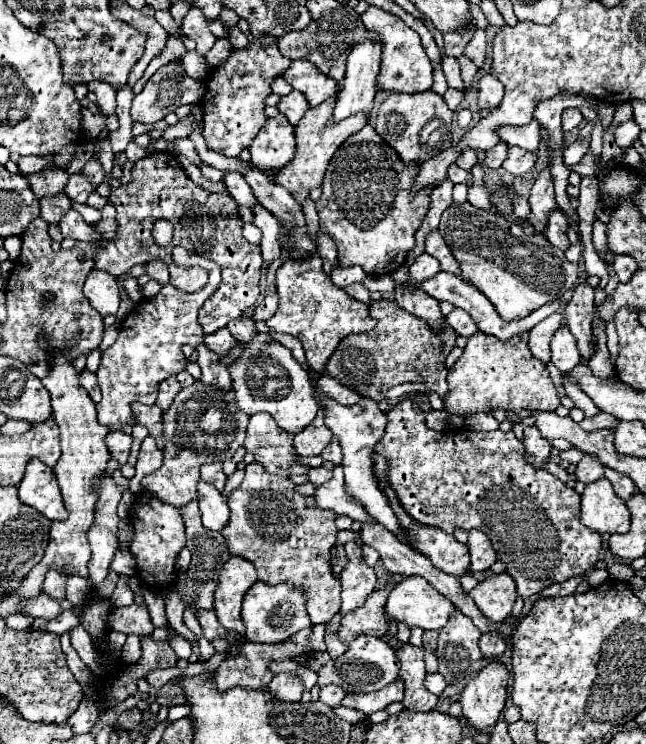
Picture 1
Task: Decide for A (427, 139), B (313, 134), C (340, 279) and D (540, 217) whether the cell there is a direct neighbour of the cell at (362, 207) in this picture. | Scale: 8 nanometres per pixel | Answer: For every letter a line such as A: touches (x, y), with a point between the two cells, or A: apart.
A: touches (394, 148)
B: touches (338, 148)
C: touches (354, 266)
D: apart

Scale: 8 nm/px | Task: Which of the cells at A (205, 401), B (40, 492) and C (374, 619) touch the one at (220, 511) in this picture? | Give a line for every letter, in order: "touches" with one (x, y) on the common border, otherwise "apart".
A: touches (197, 490)
B: apart
C: apart

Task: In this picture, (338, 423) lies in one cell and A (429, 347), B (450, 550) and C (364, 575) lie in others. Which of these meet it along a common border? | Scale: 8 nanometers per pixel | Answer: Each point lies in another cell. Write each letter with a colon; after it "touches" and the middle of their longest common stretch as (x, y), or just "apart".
A: touches (370, 399)
B: touches (396, 515)
C: apart

